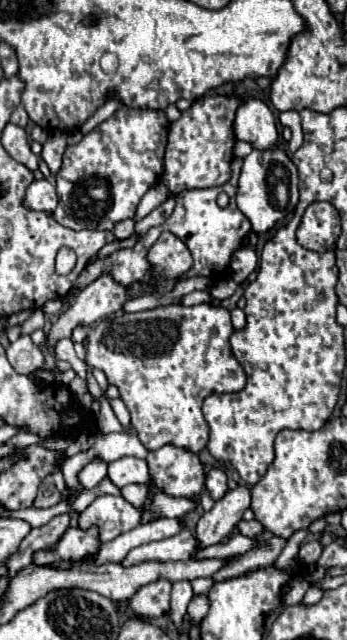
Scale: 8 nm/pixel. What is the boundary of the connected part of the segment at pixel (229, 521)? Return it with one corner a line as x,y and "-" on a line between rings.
238,486
230,490
224,498
220,498
210,512
204,512
196,524
196,550
218,544
226,540
236,524
242,520
244,510
250,508
250,490
246,486

